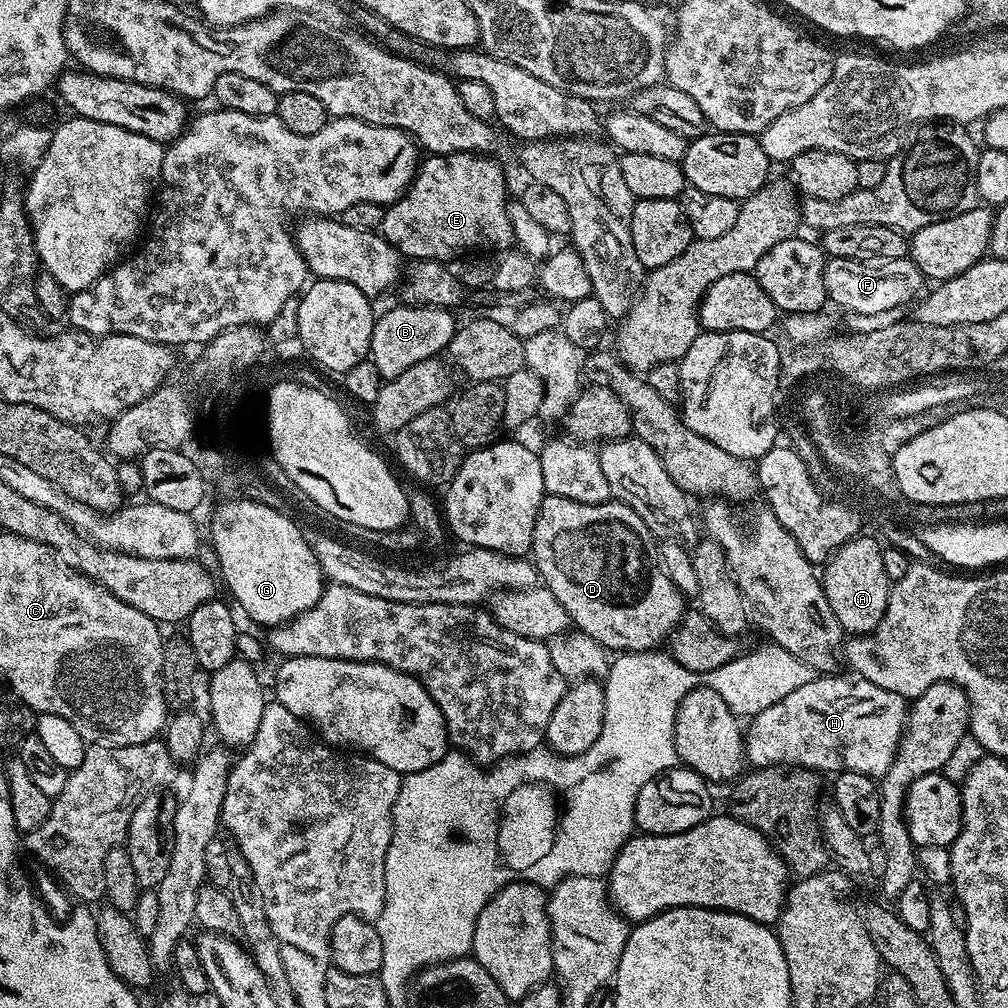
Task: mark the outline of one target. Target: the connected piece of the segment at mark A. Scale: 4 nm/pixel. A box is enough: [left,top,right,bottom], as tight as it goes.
[823,534,890,633]

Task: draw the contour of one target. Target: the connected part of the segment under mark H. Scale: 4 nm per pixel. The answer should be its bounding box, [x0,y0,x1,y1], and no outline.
[744,674,906,778]

